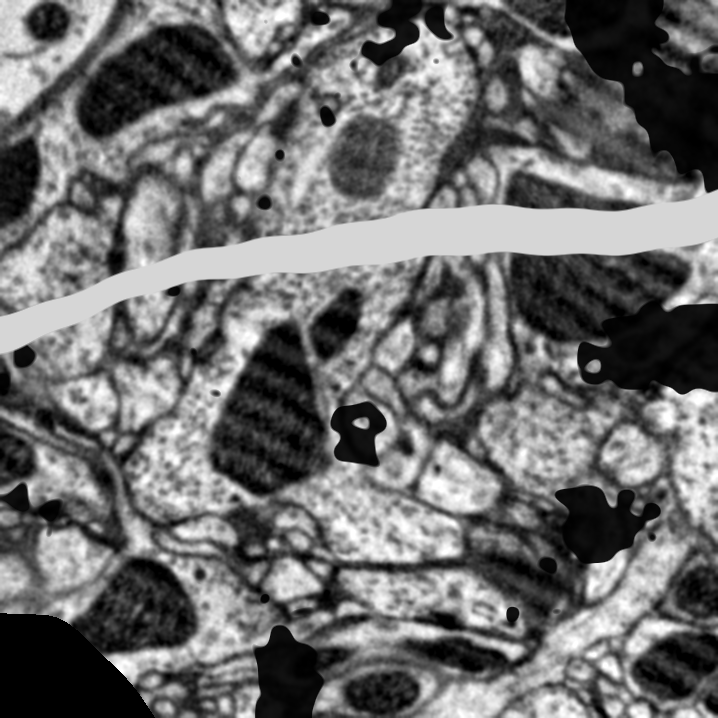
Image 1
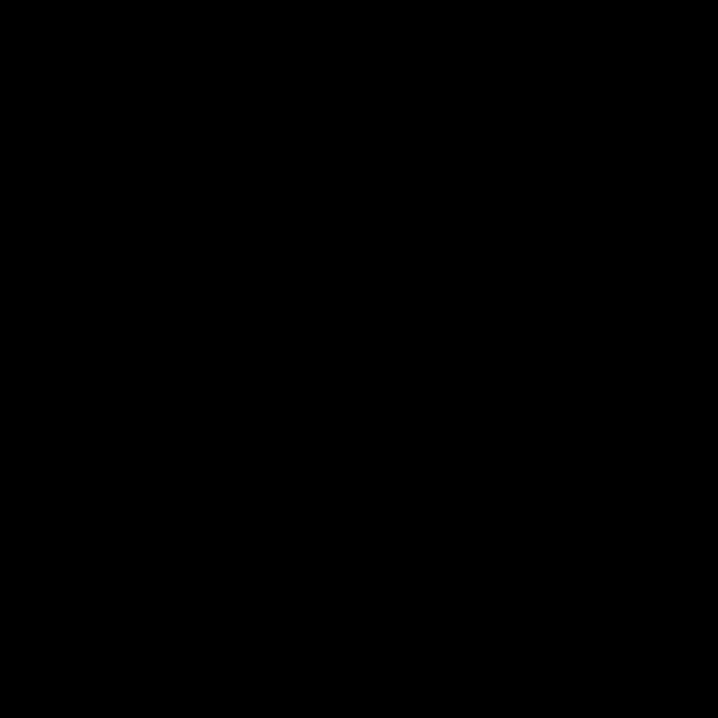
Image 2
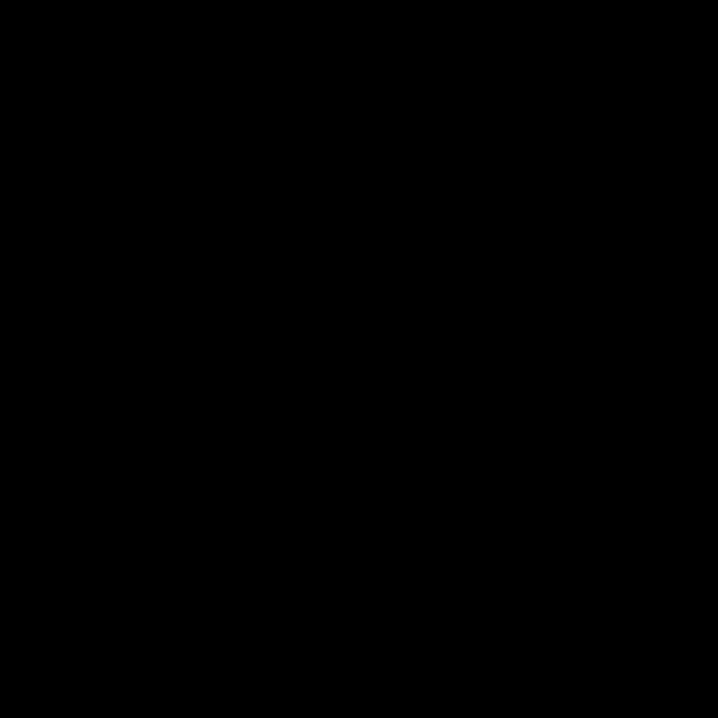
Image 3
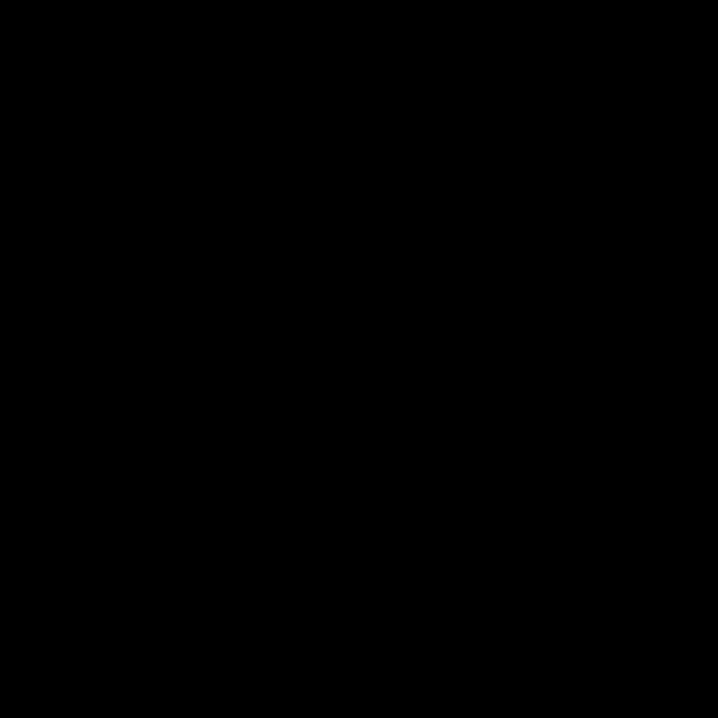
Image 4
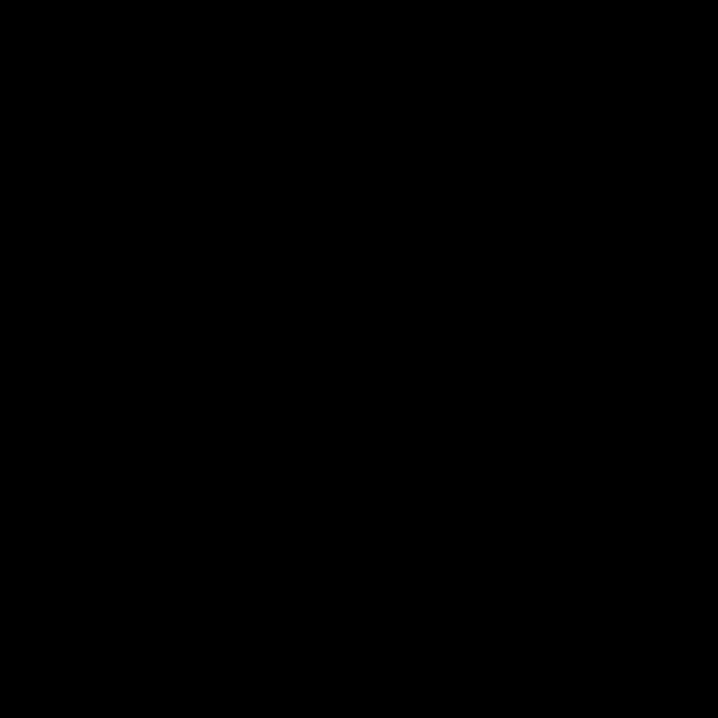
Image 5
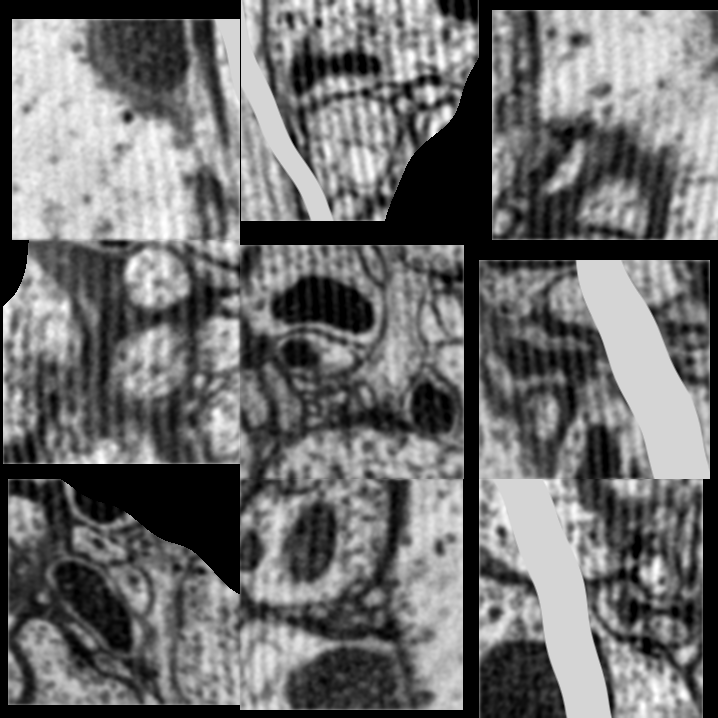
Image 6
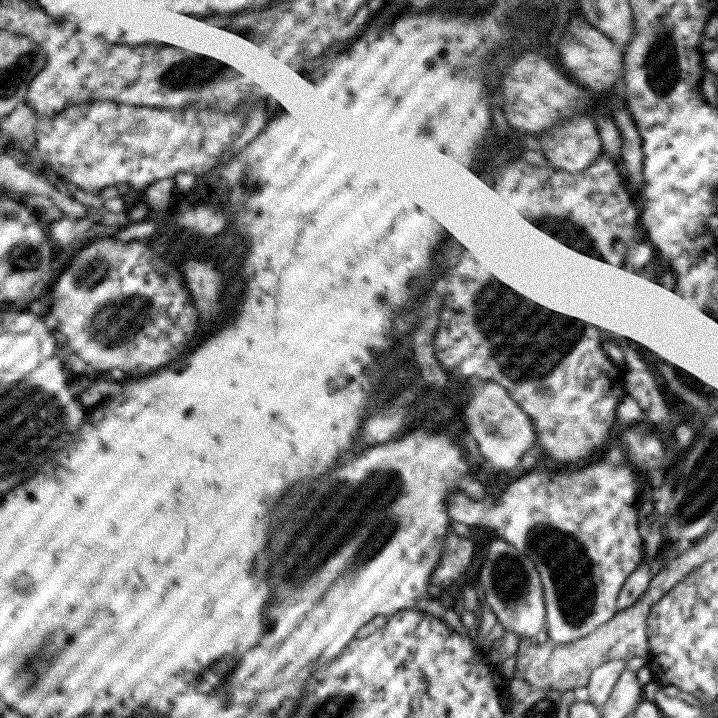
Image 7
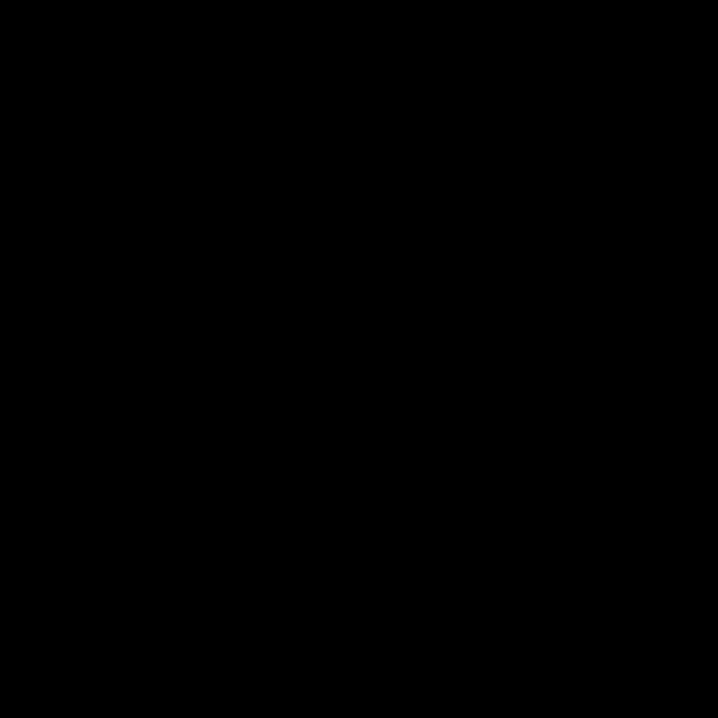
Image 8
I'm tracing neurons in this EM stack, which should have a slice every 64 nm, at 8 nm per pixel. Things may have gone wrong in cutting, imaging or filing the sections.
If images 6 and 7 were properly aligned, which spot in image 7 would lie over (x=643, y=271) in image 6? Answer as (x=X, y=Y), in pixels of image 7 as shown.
(x=501, y=421)

